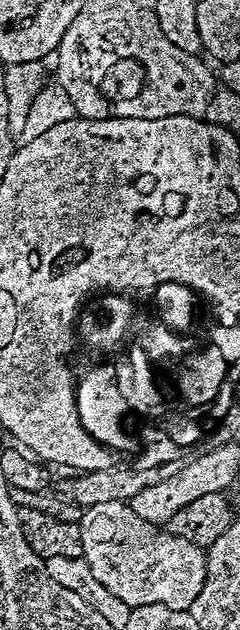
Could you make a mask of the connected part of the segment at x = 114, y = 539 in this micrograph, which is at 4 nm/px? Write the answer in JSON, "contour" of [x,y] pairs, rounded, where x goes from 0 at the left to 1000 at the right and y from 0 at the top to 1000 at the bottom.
{"contour":[[[496,794],[350,806],[333,832],[346,852],[338,886],[363,890],[396,922],[413,922],[429,935],[479,941],[479,948],[496,948],[496,954],[513,954],[542,967],[596,960],[696,960],[733,970],[783,970],[813,948],[829,948],[829,935],[846,935],[854,921],[858,876],[821,863],[596,827],[579,814],[542,808],[533,797]]]}

